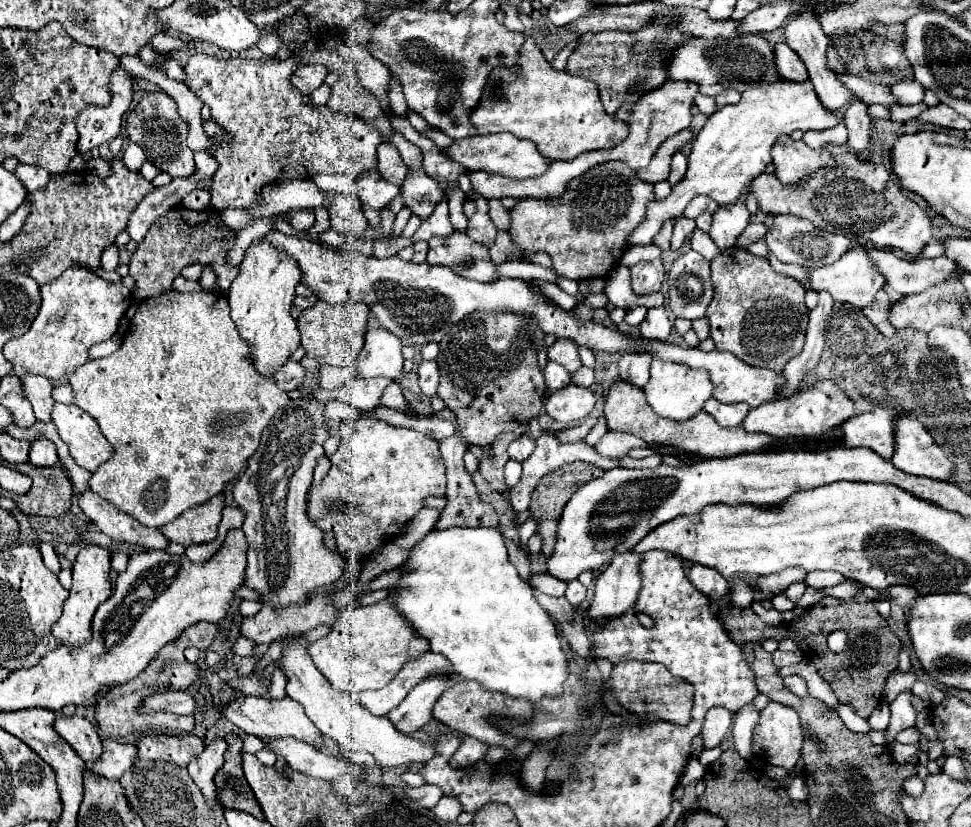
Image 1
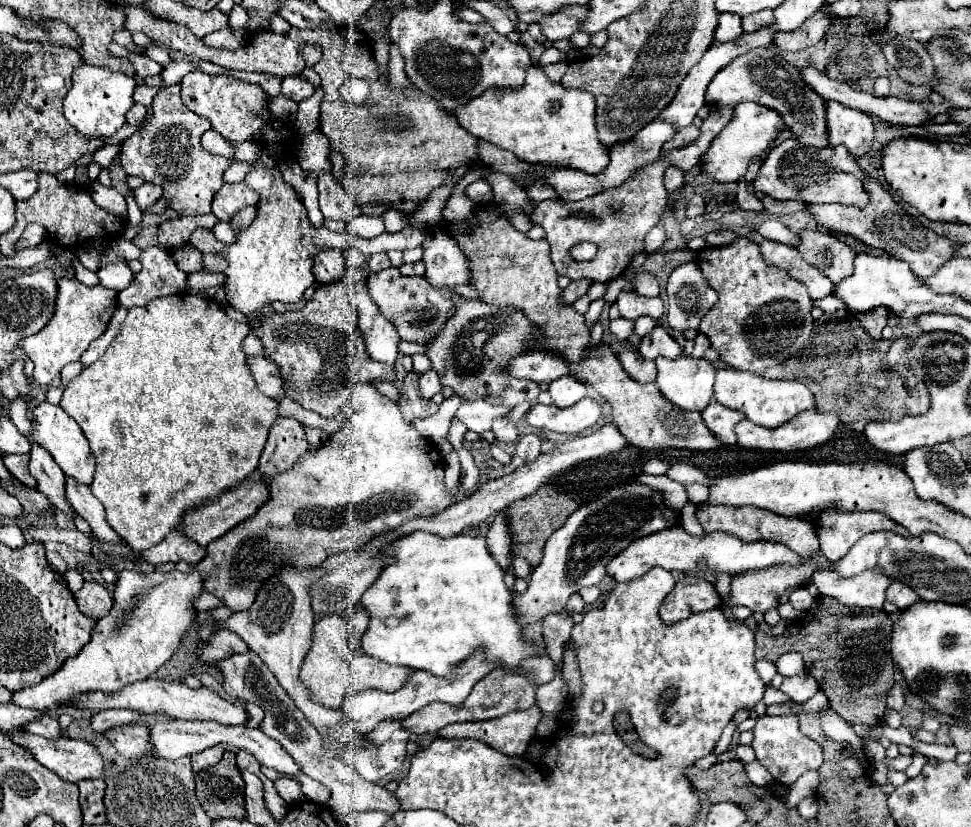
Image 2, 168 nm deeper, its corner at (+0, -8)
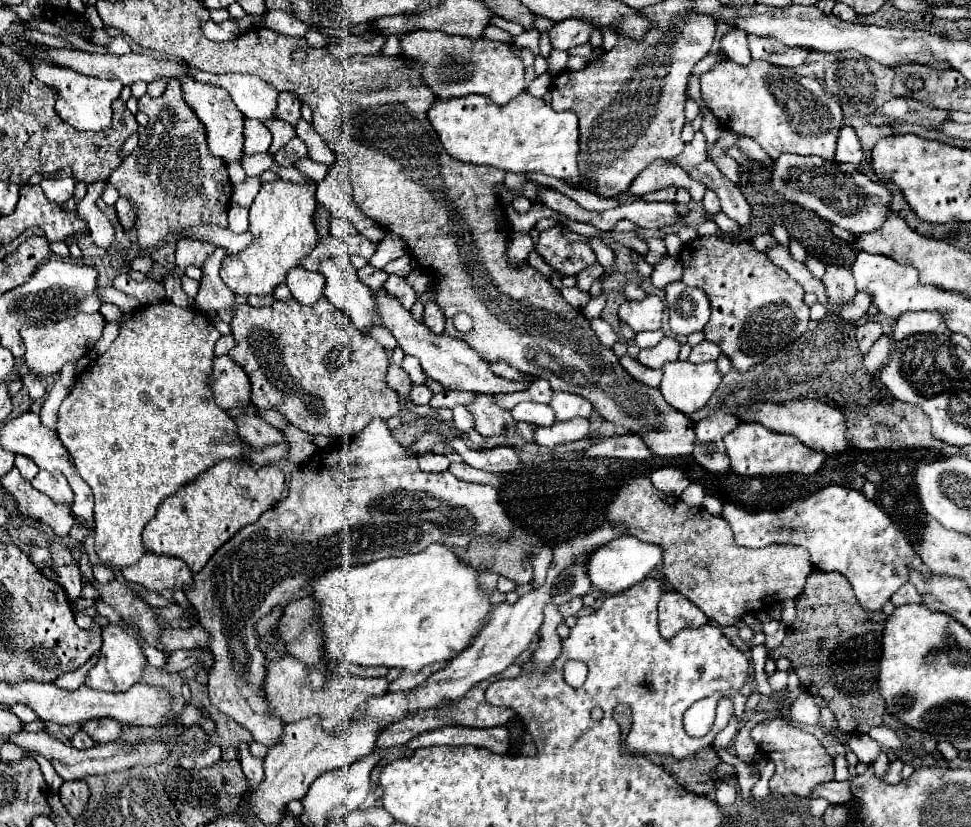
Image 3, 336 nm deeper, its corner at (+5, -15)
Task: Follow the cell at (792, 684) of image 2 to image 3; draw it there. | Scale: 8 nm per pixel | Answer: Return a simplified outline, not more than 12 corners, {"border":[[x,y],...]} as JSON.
{"border":[[776,671],[768,679],[776,697],[788,687],[788,673]]}

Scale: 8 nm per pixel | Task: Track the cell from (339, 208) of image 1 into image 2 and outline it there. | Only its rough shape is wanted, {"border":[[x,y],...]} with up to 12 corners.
{"border":[[331,170],[317,174],[325,218],[351,222],[361,208]]}

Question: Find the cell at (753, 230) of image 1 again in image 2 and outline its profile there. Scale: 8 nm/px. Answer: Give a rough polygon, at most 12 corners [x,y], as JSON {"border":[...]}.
{"border":[[766,220],[758,229],[764,238],[790,247],[799,243],[797,234],[780,221]]}

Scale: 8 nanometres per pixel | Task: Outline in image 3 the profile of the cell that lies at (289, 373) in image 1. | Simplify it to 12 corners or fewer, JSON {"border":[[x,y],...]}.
{"border":[[228,355],[214,359],[212,389],[222,409],[250,405],[250,377]]}

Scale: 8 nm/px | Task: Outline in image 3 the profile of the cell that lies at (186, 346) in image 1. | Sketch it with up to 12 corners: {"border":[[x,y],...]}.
{"border":[[140,307],[56,429],[96,555],[142,559],[158,505],[250,461],[210,389],[220,331]]}

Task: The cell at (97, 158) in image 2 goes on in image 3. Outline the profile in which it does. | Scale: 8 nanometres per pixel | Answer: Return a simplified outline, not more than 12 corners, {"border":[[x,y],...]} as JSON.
{"border":[[44,179],[42,191],[50,201],[66,203],[74,195],[76,179]]}

